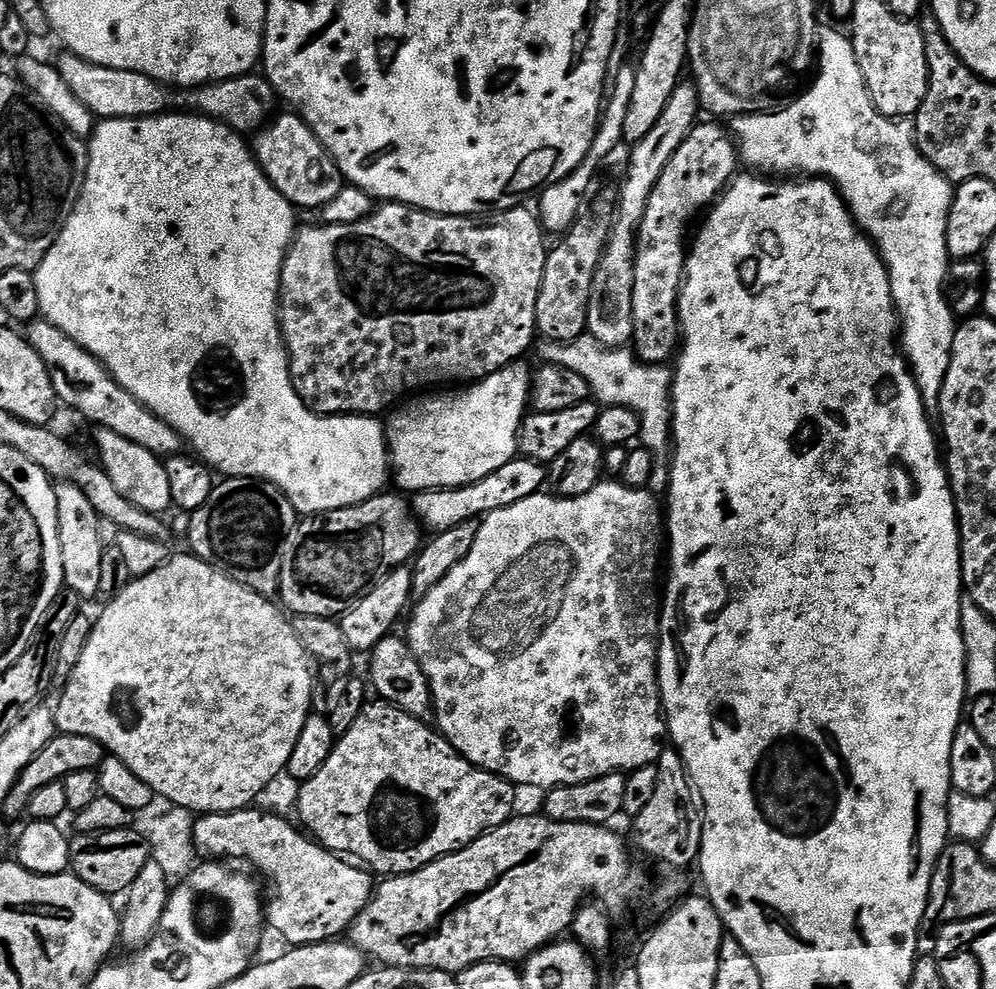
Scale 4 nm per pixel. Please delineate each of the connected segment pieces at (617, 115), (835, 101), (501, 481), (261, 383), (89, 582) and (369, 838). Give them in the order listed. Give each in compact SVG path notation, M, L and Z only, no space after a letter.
M635 67L615 69L614 75L610 80L610 95L602 108L600 125L596 128L596 137L590 146L587 158L568 175L564 180L557 184L549 184L539 193L540 208L538 207L538 219L540 227L545 233L560 232L566 234L577 220L581 219L582 211L580 207L584 204L584 199L588 196L588 191L592 188L592 179L596 176L596 171L600 168L600 163L615 150L621 147L624 135L622 126L626 123L626 110L630 110L630 98L634 98L634 78L636 77Z
M821 31L819 33L818 68L819 64L820 73L817 74L816 81L813 82L812 89L808 93L805 91L803 94L797 95L796 99L787 106L781 107L771 114L749 114L747 116L735 117L731 121L730 131L738 145L739 159L743 163L745 160L752 167L749 169L755 170L760 174L803 174L808 178L823 178L836 185L841 198L844 199L844 204L852 211L856 225L876 245L877 252L884 259L884 265L890 274L890 286L892 287L892 297L896 303L898 324L902 329L902 351L912 369L913 376L916 377L916 385L920 391L920 397L924 400L924 409L929 414L939 413L942 382L946 382L946 370L950 370L950 354L954 346L954 334L958 327L958 320L950 307L949 297L944 297L944 279L947 281L950 276L950 257L948 255L948 247L946 246L946 222L950 214L950 206L952 205L954 185L918 150L913 125L907 119L883 116L874 106L874 102L868 93L866 82L862 78L862 70L858 66L858 58L852 49L851 39L845 33L844 36L840 32Z
M517 458L506 462L506 466L498 466L494 474L486 474L473 484L461 488L427 488L424 492L415 493L410 503L417 520L429 533L445 532L467 520L474 520L490 515L494 510L502 510L506 506L514 506L514 502L522 502L522 498L537 495L545 487L546 468L536 460Z
M169 110L161 112L159 116L147 116L146 118L138 118L137 120L100 120L96 127L93 128L91 137L87 141L88 169L86 170L86 178L84 179L84 185L80 191L78 202L74 206L70 218L64 224L64 229L58 234L54 246L50 246L50 250L44 255L40 265L34 269L36 285L38 286L40 316L43 319L49 320L54 326L58 326L58 330L62 330L62 334L74 338L74 342L78 342L78 346L82 346L99 364L104 365L105 370L118 382L118 386L122 386L130 394L134 394L134 398L138 398L138 402L142 402L142 406L146 406L158 418L162 418L162 422L169 424L180 435L181 441L187 447L189 444L193 448L191 451L209 469L215 470L217 473L219 473L218 471L224 472L220 474L223 474L225 477L257 476L258 479L270 482L284 491L301 517L316 516L320 512L342 510L346 506L361 504L369 500L371 496L381 495L385 491L384 483L387 480L389 483L390 480L390 457L388 455L386 428L381 421L379 424L379 419L371 416L357 416L355 414L346 416L319 416L318 413L312 412L306 407L302 402L302 398L298 398L298 394L294 390L292 375L288 369L288 348L284 345L284 335L280 332L280 279L282 278L282 266L288 253L288 247L291 246L292 240L298 231L298 223L296 224L296 215L298 215L298 212L290 201L282 198L282 194L278 194L278 190L270 182L270 178L266 178L266 174L261 170L259 162L256 161L249 141L247 144L244 140L247 139L241 133L229 128L227 124L219 120L211 120L209 116L193 114L187 110Z
M60 482L55 485L58 506L58 542L62 546L64 587L74 590L81 598L100 596L102 586L102 554L106 545L98 535L100 515L90 506L90 498L76 484Z
M365 703L362 714L358 714L358 722L354 722L354 726L350 726L350 730L346 730L346 734L337 739L330 758L326 758L322 770L318 770L318 774L314 774L300 785L298 813L300 812L301 821L299 820L299 823L329 852L347 854L349 857L357 856L357 858L352 858L355 858L365 869L371 870L373 873L379 874L381 872L379 875L384 878L405 876L408 872L416 872L419 868L426 867L427 864L433 864L435 860L440 860L451 852L462 850L466 845L474 843L479 836L491 832L492 829L513 819L515 790L512 781L504 780L501 776L486 771L485 768L474 767L465 756L460 755L460 751L445 736L440 735L431 723L414 718L402 711L401 708L395 708L392 704L372 703Z

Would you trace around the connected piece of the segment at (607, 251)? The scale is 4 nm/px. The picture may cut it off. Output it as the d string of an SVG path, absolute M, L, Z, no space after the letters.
M682 82L670 94L670 102L666 102L666 110L662 110L662 118L642 142L631 145L632 157L628 160L628 173L620 184L620 197L616 200L616 217L611 217L608 230L608 243L600 256L598 266L594 270L594 278L590 286L590 298L586 310L586 332L604 348L626 348L634 340L634 270L636 269L636 233L640 231L640 223L650 202L650 194L662 178L662 170L666 170L666 162L682 146L698 123L701 115L700 96L696 93L695 83Z

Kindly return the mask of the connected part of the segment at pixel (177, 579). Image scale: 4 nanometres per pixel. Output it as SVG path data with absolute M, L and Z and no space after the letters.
M191 554L173 555L158 570L135 577L117 596L105 603L108 605L104 613L95 617L90 642L86 642L86 650L82 650L82 658L78 666L74 666L74 674L63 685L60 701L54 704L57 733L94 738L104 747L105 753L122 758L122 762L126 762L126 766L130 766L130 770L134 770L134 774L138 774L138 778L142 778L142 782L146 782L156 795L193 814L241 812L243 808L255 805L266 782L270 782L274 774L287 769L298 734L302 734L302 726L306 726L306 718L313 711L313 661L302 646L293 621L272 603L269 597L260 596L238 581L231 580L214 565Z

